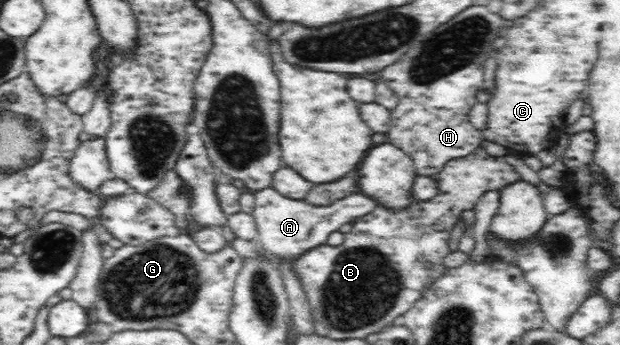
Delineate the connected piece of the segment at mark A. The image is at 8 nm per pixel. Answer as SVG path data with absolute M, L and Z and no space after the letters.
M272 187L252 193L255 198L252 216L256 219L258 229L257 243L265 248L270 256L276 256L280 261L291 261L305 251L327 243L330 233L339 231L345 223L355 223L378 206L373 198L363 193L348 195L328 206L314 206L305 199L289 199Z

